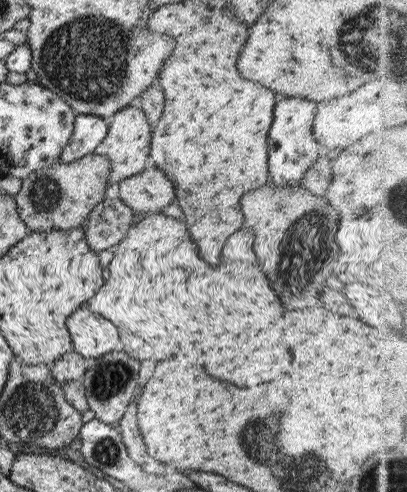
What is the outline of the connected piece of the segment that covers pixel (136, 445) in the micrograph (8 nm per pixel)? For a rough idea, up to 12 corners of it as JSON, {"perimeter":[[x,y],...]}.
{"perimeter":[[138,387],[118,422],[128,456],[146,473],[166,466],[153,459],[136,425]]}

